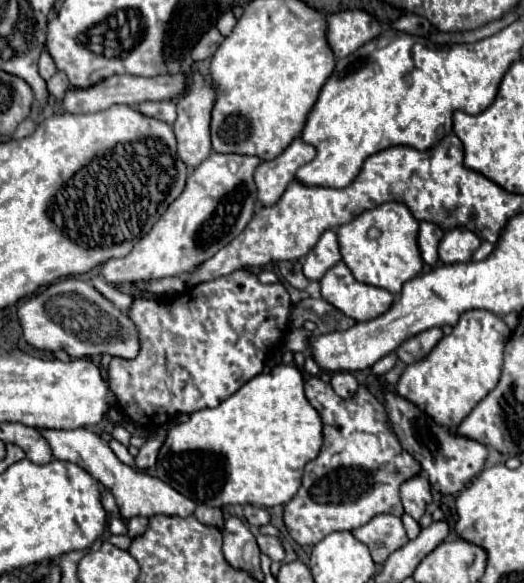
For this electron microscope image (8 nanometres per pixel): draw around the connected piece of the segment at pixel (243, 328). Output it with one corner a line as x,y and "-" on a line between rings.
243,269
199,283
173,303
135,299
127,315
139,329
141,353
133,361
111,359
107,371
109,389
119,401
117,407
133,423
151,431
151,425
165,425
179,413
219,405
261,373
267,353
279,345
287,329
289,311
291,299
281,283
263,285
257,275

